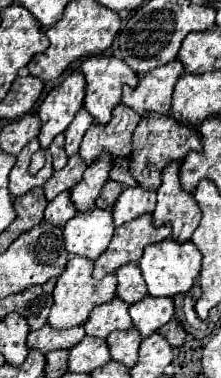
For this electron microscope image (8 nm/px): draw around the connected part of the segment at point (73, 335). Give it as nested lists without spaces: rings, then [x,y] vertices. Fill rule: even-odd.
[[[44,325],[38,331],[30,331],[28,335],[28,349],[38,349],[42,355],[56,351],[56,349],[70,349],[74,343],[82,341],[84,337],[84,327],[78,325],[74,329],[66,329],[66,331],[58,331],[58,329],[50,329],[50,325]]]

